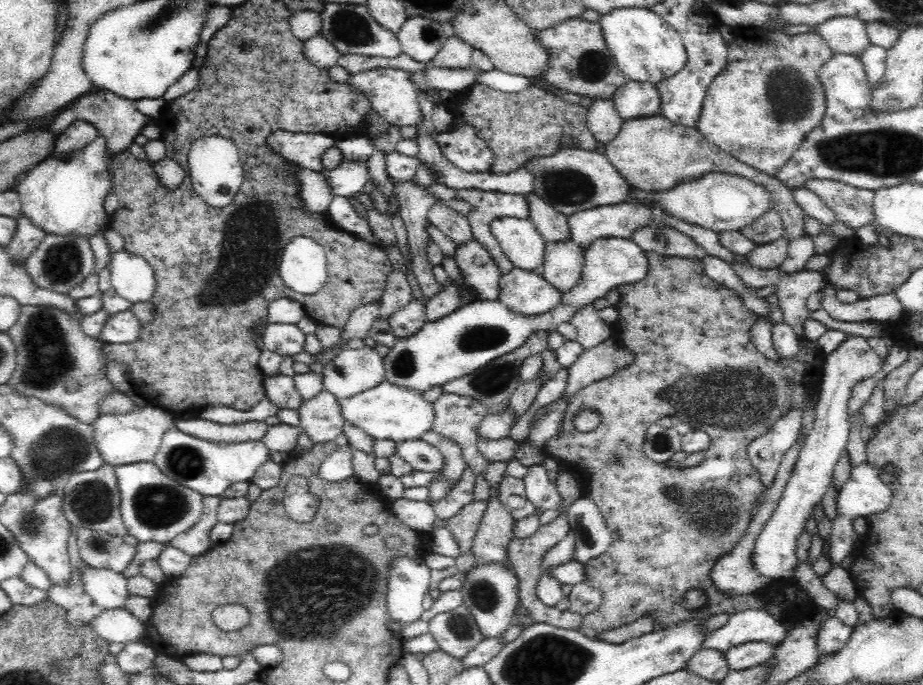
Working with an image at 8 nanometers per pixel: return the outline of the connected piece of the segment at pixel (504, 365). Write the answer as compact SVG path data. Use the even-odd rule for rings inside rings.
M536 332L536 334L524 346L517 348L512 354L506 354L498 360L492 360L490 364L482 366L482 368L475 369L471 374L460 376L454 380L445 382L441 387L446 394L459 394L460 396L467 396L474 398L484 405L487 414L495 415L505 413L509 410L509 402L511 396L516 392L521 380L519 373L522 368L522 362L528 356L536 356L548 349L547 334L544 332Z

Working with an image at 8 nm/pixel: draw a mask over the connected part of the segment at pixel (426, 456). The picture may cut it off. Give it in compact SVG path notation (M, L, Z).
M424 440L398 442L396 450L413 470L438 473L445 467L442 453Z

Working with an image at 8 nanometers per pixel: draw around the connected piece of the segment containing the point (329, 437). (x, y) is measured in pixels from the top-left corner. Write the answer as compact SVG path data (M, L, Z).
M321 388L310 400L303 402L298 409L301 420L299 428L308 433L308 437L315 444L333 442L344 430L346 423L342 416L339 399L324 388Z

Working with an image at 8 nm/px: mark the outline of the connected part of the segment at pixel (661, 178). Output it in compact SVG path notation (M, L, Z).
M661 114L630 119L624 121L618 134L605 144L604 154L617 171L629 181L633 189L647 193L661 193L676 188L683 182L690 182L713 172L740 175L753 180L756 184L761 184L769 192L772 206L783 220L784 232L782 236L770 242L756 245L746 254L745 259L754 268L762 270L780 268L786 260L789 244L805 234L804 221L802 221L805 216L804 211L796 205L792 191L785 184L775 176L739 162L737 158L710 142L697 128L676 124Z

